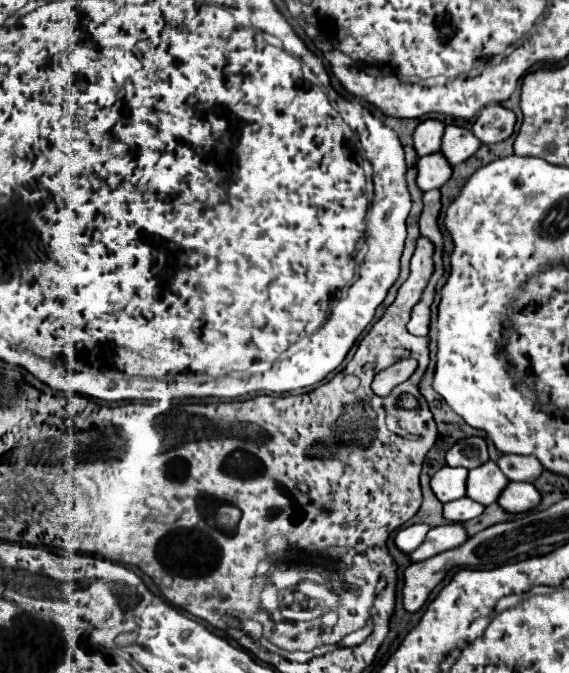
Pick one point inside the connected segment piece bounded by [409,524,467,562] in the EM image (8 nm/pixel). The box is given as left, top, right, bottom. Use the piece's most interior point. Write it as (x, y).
(448, 536)

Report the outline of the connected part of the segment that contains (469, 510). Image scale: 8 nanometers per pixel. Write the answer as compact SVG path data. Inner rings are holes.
M459 498L459 500L447 502L447 504L443 506L443 516L445 516L445 520L449 520L449 522L467 522L467 520L471 520L471 518L481 516L483 510L485 510L485 506L477 504L475 500Z

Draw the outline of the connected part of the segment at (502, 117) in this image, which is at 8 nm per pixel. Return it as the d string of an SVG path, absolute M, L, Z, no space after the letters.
M501 104L483 108L477 116L471 132L481 140L481 144L497 144L507 140L515 128L515 114Z

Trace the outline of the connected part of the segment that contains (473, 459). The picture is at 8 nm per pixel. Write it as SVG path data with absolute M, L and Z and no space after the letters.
M479 436L463 438L447 452L447 464L449 466L463 466L467 470L477 468L477 466L485 464L487 460L489 460L487 442Z

